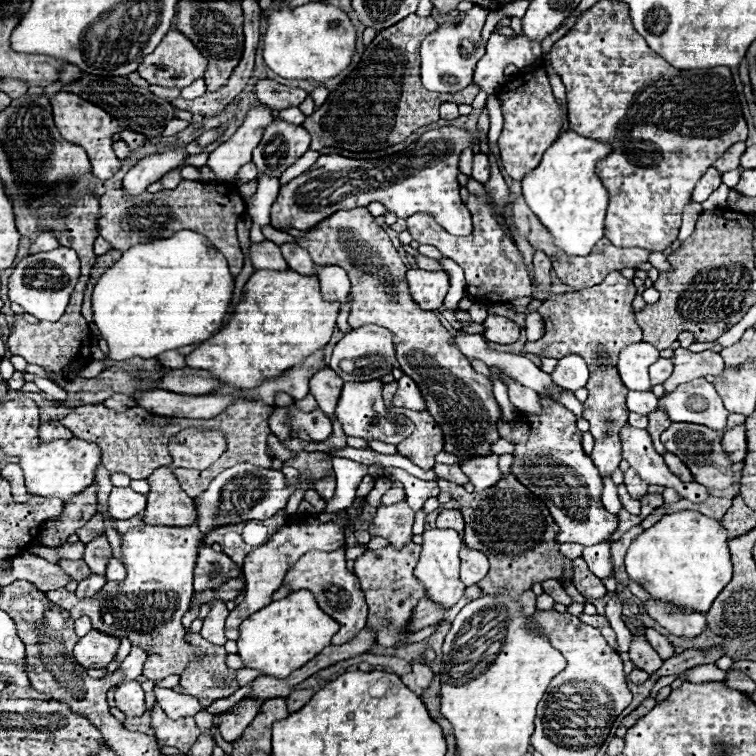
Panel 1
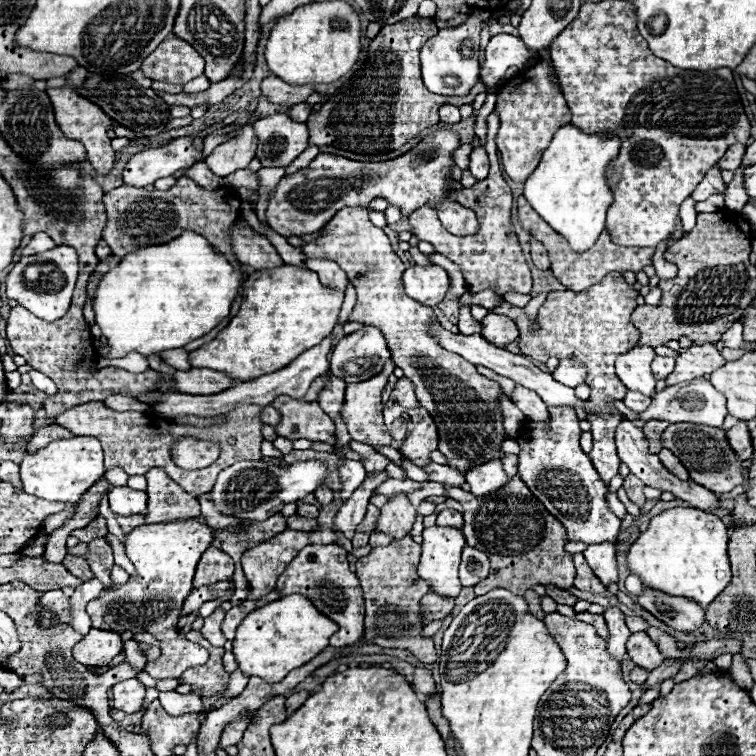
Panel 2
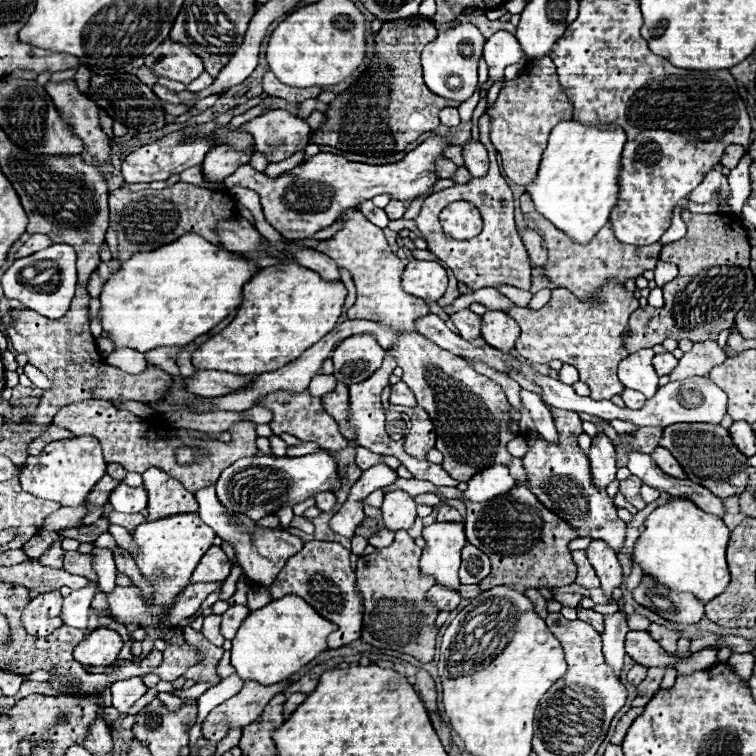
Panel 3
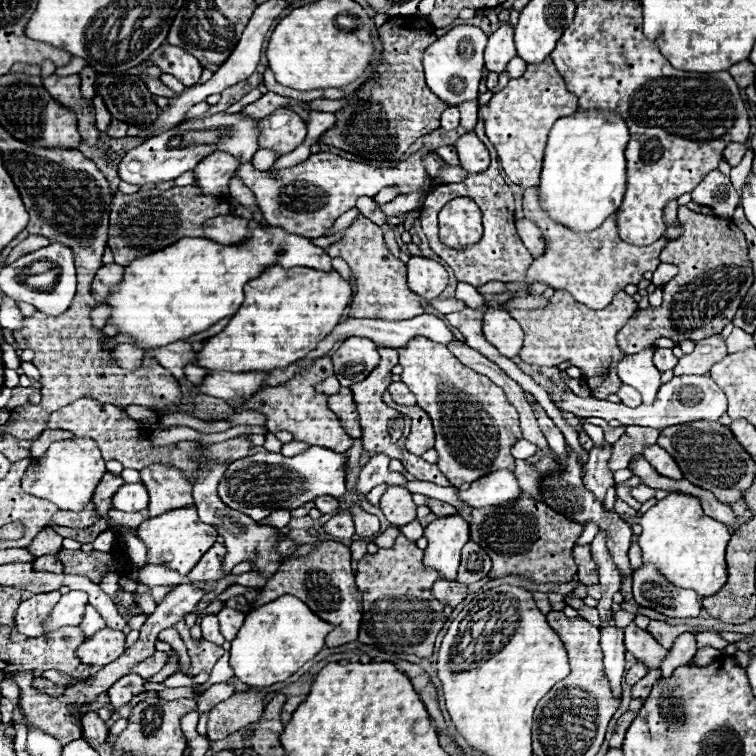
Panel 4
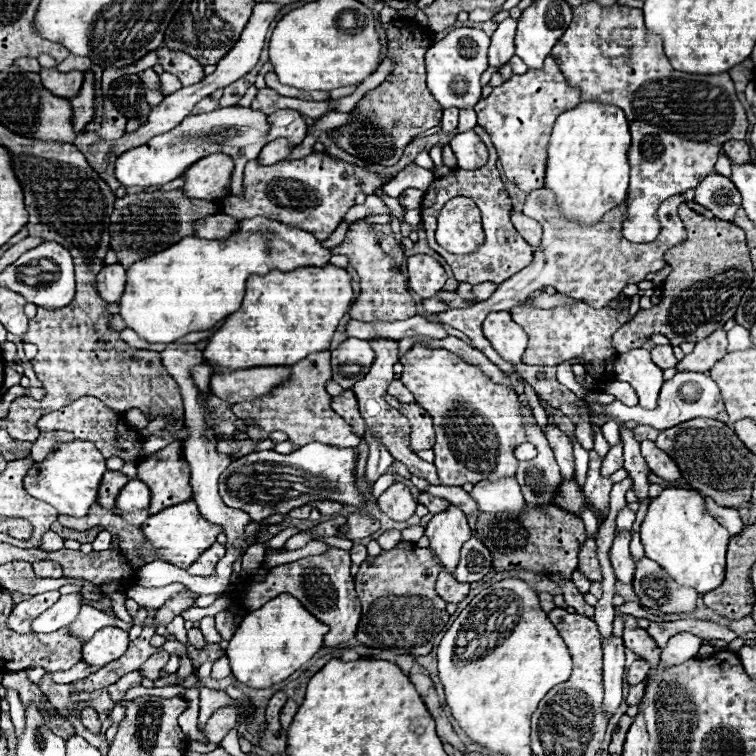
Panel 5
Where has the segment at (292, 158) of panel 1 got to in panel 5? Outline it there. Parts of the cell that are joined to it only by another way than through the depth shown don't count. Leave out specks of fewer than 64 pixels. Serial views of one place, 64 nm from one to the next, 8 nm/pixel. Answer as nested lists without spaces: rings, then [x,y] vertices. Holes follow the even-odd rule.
[[[278,110],[268,116],[270,134],[268,142],[276,138],[288,138],[294,144],[300,144],[306,138],[306,120],[298,110]]]

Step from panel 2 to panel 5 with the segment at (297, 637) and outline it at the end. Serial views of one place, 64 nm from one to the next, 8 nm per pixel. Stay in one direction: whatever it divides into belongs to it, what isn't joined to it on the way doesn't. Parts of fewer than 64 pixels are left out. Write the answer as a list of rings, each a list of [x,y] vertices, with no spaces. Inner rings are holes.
[[[280,594],[272,598],[272,602],[266,602],[262,608],[248,612],[242,618],[224,652],[230,660],[232,676],[238,682],[250,688],[270,688],[272,684],[286,680],[304,662],[308,662],[322,648],[322,638],[326,632],[328,626],[312,618],[312,614],[308,614],[296,598],[290,594]]]

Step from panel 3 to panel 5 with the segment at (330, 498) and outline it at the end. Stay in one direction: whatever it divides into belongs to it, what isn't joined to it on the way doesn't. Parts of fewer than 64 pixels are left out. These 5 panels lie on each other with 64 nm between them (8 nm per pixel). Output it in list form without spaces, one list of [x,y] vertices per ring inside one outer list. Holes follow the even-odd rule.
[[[324,500],[324,502],[314,502],[314,506],[324,514],[324,516],[336,516],[336,514],[340,514],[342,512],[342,504],[338,504],[338,502],[328,502],[328,500]]]

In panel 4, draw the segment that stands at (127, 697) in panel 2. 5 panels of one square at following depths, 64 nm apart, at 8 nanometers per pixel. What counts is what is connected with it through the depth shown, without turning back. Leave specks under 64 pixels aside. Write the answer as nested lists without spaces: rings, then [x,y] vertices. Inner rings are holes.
[[[126,674],[108,688],[108,696],[114,708],[126,706],[140,692],[144,692],[144,678],[140,678],[138,674]]]

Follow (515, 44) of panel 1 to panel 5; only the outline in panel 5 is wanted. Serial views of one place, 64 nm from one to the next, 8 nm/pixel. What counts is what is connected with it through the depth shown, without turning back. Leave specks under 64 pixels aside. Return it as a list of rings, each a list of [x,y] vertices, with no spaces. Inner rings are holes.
[[[506,18],[498,24],[498,30],[492,34],[492,44],[488,48],[490,66],[500,68],[514,56],[514,34],[516,34],[514,18]]]

